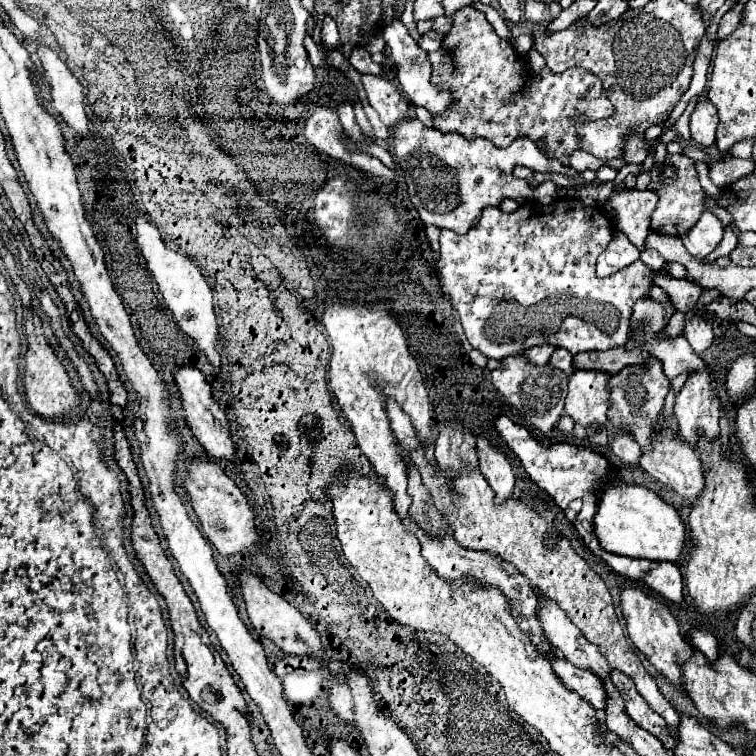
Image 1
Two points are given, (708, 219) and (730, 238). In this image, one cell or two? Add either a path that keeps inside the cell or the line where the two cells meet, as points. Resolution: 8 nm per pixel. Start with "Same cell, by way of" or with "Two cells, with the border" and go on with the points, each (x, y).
Two cells, with the border (703, 260), (705, 259), (705, 257), (707, 257), (707, 255), (710, 255), (719, 246), (719, 243), (721, 242), (721, 239), (724, 235), (724, 227)

